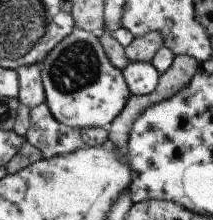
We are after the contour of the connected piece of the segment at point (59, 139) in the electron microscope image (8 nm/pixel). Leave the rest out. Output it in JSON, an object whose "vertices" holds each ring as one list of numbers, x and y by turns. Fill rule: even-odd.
{"vertices":[[46,102,31,108,30,116,25,141,39,149,45,160,65,156,84,147,99,147,109,143,106,128,77,129,63,125,53,117]]}

